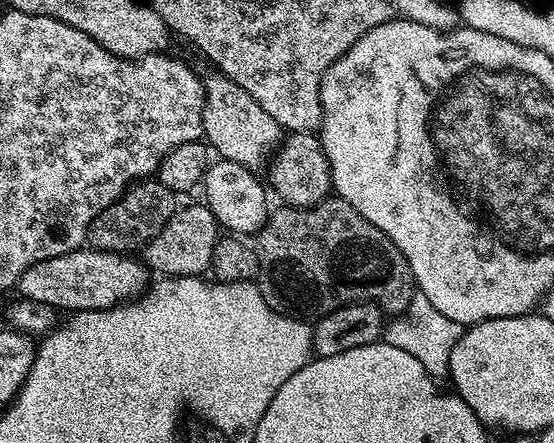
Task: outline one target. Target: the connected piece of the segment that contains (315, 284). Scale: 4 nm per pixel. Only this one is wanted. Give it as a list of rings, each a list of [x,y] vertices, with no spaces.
[[[328,197],[313,207],[290,207],[286,205],[278,207],[278,211],[276,208],[270,214],[269,218],[265,221],[265,226],[256,232],[255,235],[255,246],[257,256],[259,257],[259,269],[257,270],[259,286],[261,296],[267,301],[269,307],[275,308],[276,311],[284,311],[286,315],[304,317],[309,321],[316,320],[318,317],[331,313],[340,307],[345,307],[349,303],[360,303],[362,301],[377,304],[382,312],[388,313],[393,317],[402,314],[407,309],[407,305],[412,301],[415,294],[415,277],[411,273],[409,259],[397,248],[392,235],[383,233],[378,227],[371,225],[371,221],[367,217],[363,217],[359,211],[355,210],[352,203],[348,203],[343,197]]]

